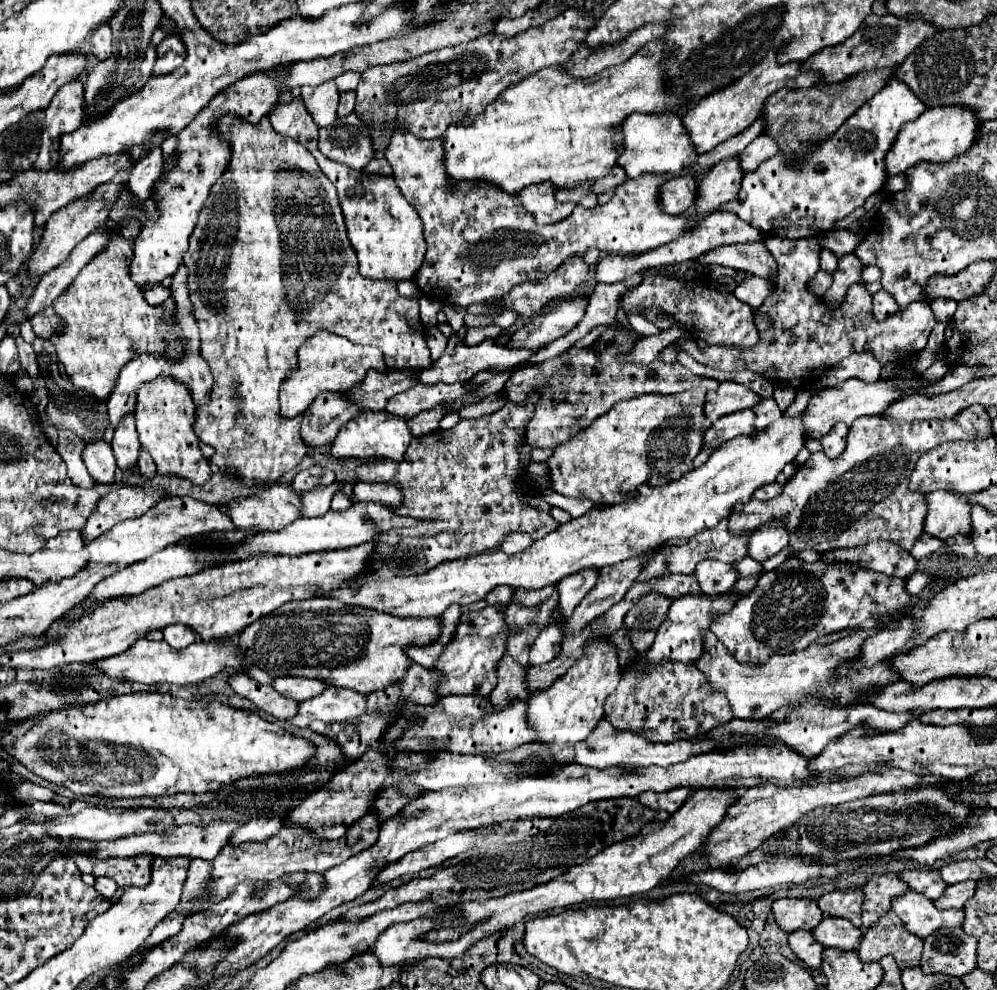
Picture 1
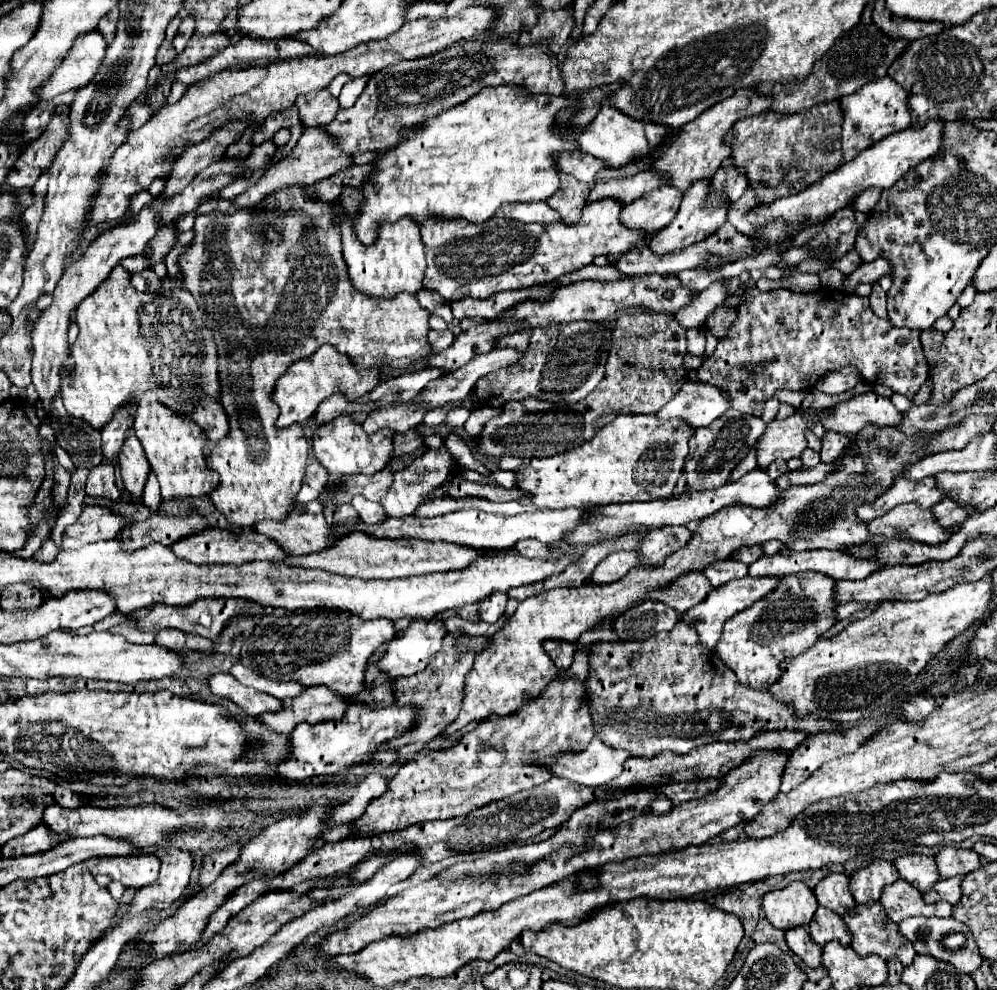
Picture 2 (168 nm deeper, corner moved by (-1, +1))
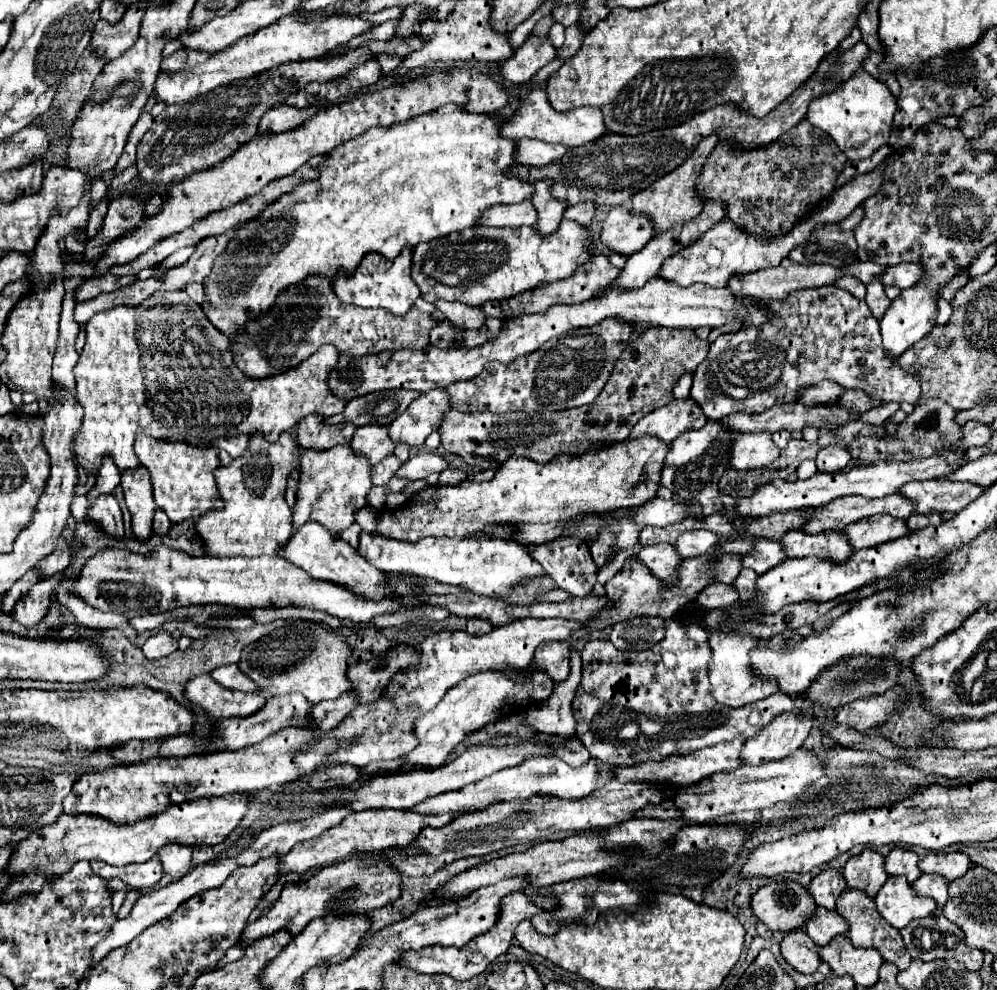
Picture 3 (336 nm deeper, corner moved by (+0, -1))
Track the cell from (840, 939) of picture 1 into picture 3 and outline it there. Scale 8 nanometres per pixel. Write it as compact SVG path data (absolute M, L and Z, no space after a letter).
M818 908L816 914L806 922L804 930L818 946L826 946L834 936L846 936L848 924L836 910L828 912L826 908Z

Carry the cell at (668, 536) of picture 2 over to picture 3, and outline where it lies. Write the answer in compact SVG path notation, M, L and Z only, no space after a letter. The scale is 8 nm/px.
M692 530L692 532L682 532L680 538L676 540L674 548L680 556L688 558L688 556L700 556L706 550L712 548L712 544L716 544L718 534L708 532L708 530Z

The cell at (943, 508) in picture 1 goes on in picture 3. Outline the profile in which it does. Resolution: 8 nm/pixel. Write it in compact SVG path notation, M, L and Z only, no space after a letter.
M876 514L850 524L844 532L848 534L852 546L860 550L860 548L872 548L876 544L884 544L888 540L896 540L900 536L908 536L910 528L902 518L894 518L890 514Z

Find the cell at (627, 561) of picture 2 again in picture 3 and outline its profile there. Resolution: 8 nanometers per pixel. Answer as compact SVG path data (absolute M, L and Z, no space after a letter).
M666 542L656 546L644 546L638 552L638 559L666 584L676 582L676 566L680 566L680 560L684 560L682 556L676 556L676 552L672 552L672 544Z

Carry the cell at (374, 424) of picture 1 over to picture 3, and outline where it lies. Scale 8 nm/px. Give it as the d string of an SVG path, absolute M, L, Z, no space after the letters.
M350 444L328 450L304 448L300 472L298 500L294 506L294 530L308 520L318 520L328 530L338 534L354 522L354 510L366 506L366 494L372 488L372 466L368 458L356 454Z

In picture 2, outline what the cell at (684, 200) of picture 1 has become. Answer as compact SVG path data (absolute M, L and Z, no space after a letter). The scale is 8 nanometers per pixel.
M661 186L621 210L621 226L625 224L631 230L639 230L643 234L655 234L665 228L679 210L683 194L673 186Z

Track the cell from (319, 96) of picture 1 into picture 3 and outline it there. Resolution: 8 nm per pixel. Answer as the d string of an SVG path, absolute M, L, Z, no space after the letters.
M312 96L312 100L308 100L306 108L296 108L296 106L280 104L280 106L272 108L272 112L264 114L264 118L260 120L260 132L262 134L266 130L288 132L288 130L304 124L308 118L312 118L318 110L324 110L326 106L328 106L328 100L324 100L322 96Z

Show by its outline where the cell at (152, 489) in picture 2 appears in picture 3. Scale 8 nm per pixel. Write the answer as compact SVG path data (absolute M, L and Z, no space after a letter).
M156 510L156 514L154 514L154 532L156 534L166 534L168 528L170 528L170 520L168 520L166 512L164 510Z

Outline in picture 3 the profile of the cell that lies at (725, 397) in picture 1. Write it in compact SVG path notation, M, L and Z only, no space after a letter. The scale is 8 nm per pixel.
M674 398L670 404L656 408L648 416L644 416L634 428L628 438L640 438L642 434L654 434L664 442L672 442L686 430L700 430L706 424L706 416L696 400L688 398Z

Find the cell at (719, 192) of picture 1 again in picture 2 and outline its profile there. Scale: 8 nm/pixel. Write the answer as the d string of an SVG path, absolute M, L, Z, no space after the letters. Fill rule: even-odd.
M709 180L695 182L685 192L683 202L681 202L679 212L675 214L673 222L669 222L669 226L665 226L665 230L659 230L657 234L653 234L647 246L649 246L649 250L653 250L653 254L665 256L665 254L671 254L675 250L697 244L697 242L705 240L705 238L709 238L711 234L715 234L715 230L721 228L727 222L727 210L729 210L729 204L721 198L721 194L717 190L711 188ZM709 194L713 194L713 196L709 196Z

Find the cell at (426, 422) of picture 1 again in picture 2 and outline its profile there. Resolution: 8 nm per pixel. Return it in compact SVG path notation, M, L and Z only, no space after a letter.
M409 430L407 434L393 436L393 456L395 458L411 456L417 452L419 446L423 446L423 438L415 430Z

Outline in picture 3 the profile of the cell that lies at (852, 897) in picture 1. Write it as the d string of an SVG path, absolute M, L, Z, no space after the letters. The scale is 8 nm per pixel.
M822 870L810 884L808 892L814 896L818 906L824 906L828 910L836 908L836 900L838 896L846 890L846 880L842 876L842 872L838 870Z

